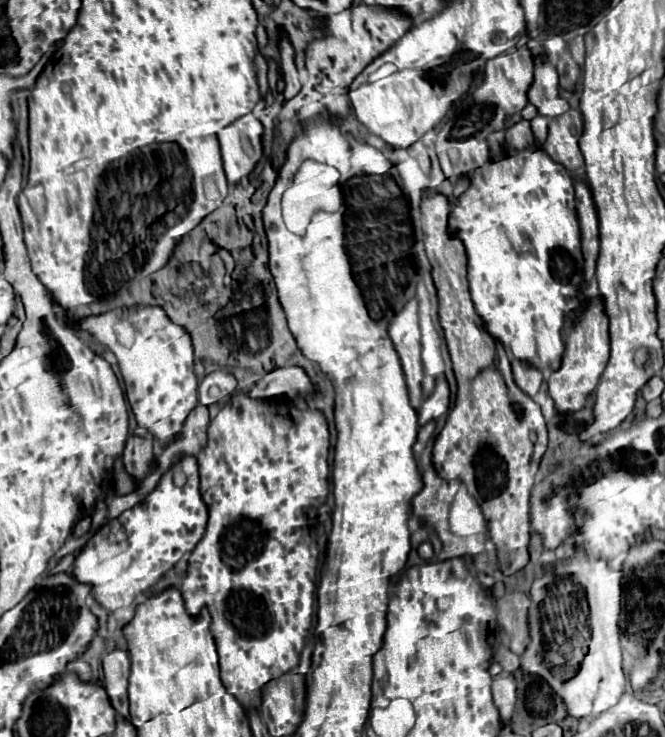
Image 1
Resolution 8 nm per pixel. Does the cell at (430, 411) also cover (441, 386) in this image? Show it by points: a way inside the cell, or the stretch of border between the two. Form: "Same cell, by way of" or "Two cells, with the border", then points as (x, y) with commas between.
Same cell, by way of (434, 399)

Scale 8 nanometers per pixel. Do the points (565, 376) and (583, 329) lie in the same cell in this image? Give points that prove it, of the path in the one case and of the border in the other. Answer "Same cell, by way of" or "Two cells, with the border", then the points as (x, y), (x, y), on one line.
Same cell, by way of (572, 352)

